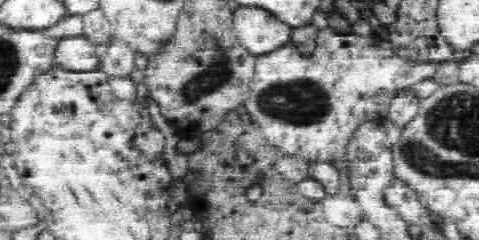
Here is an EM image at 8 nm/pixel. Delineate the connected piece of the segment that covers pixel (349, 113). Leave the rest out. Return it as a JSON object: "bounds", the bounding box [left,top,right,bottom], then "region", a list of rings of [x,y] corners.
{"bounds":[243,28,442,163],"region":[[[331,28],[321,30],[316,38],[316,46],[311,55],[301,55],[293,46],[289,46],[286,49],[279,48],[267,54],[259,55],[256,58],[254,66],[254,76],[251,80],[250,95],[247,100],[243,102],[247,106],[247,110],[251,112],[251,116],[255,118],[259,128],[261,128],[261,134],[265,136],[267,143],[273,144],[277,149],[281,148],[282,155],[284,156],[299,156],[307,162],[328,162],[331,163],[331,159],[335,161],[341,161],[343,158],[343,145],[346,143],[347,138],[350,137],[351,132],[354,128],[365,121],[377,121],[383,123],[388,114],[391,101],[404,91],[407,91],[411,86],[414,86],[417,82],[423,80],[433,79],[435,72],[439,70],[439,66],[442,62],[423,61],[413,62],[409,59],[400,58],[391,49],[389,40],[383,40],[379,35],[373,34],[373,36],[366,38],[358,36],[352,32],[337,32]]]}

